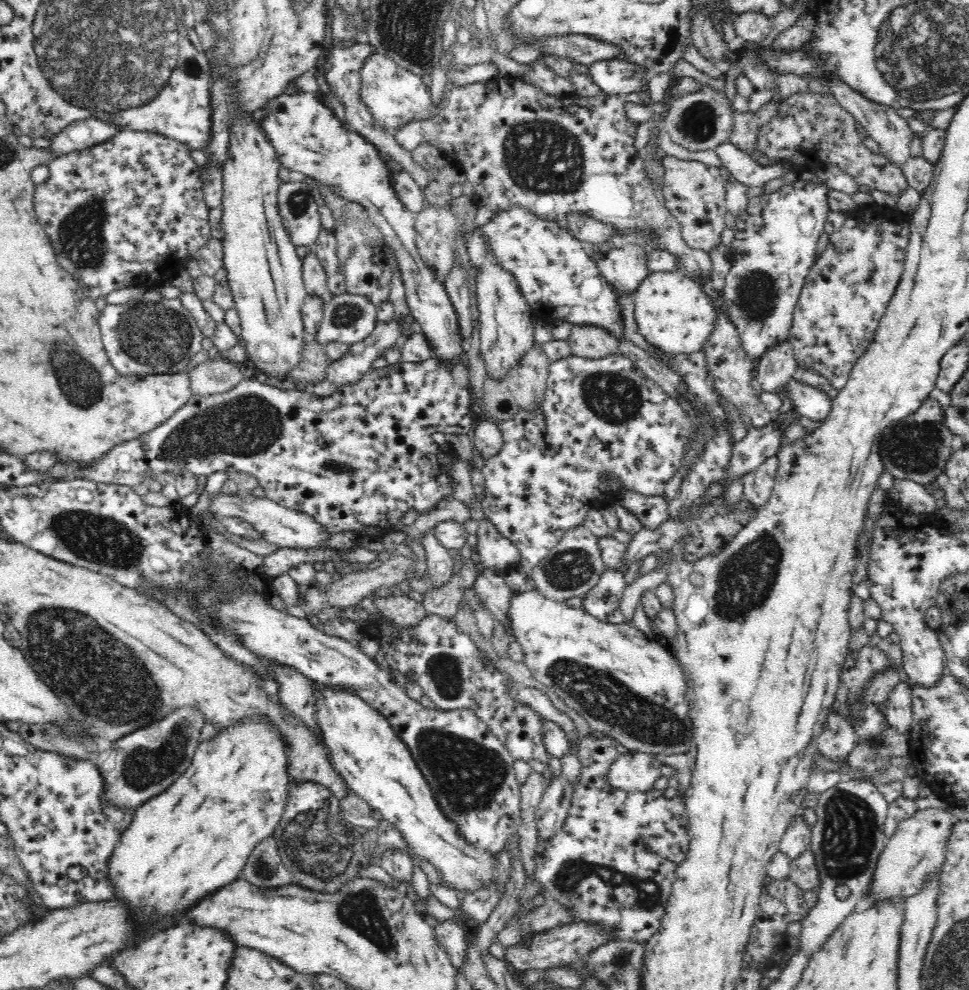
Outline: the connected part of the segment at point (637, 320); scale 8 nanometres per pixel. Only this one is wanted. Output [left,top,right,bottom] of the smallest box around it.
[630,271,718,354]

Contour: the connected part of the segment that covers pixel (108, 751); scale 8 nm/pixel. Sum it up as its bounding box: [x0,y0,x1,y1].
[93,707,204,807]

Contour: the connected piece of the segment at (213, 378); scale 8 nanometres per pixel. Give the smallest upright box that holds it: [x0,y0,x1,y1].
[187,356,249,397]

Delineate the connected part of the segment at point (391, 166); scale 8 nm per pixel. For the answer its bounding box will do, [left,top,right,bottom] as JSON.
[382,155,427,214]

